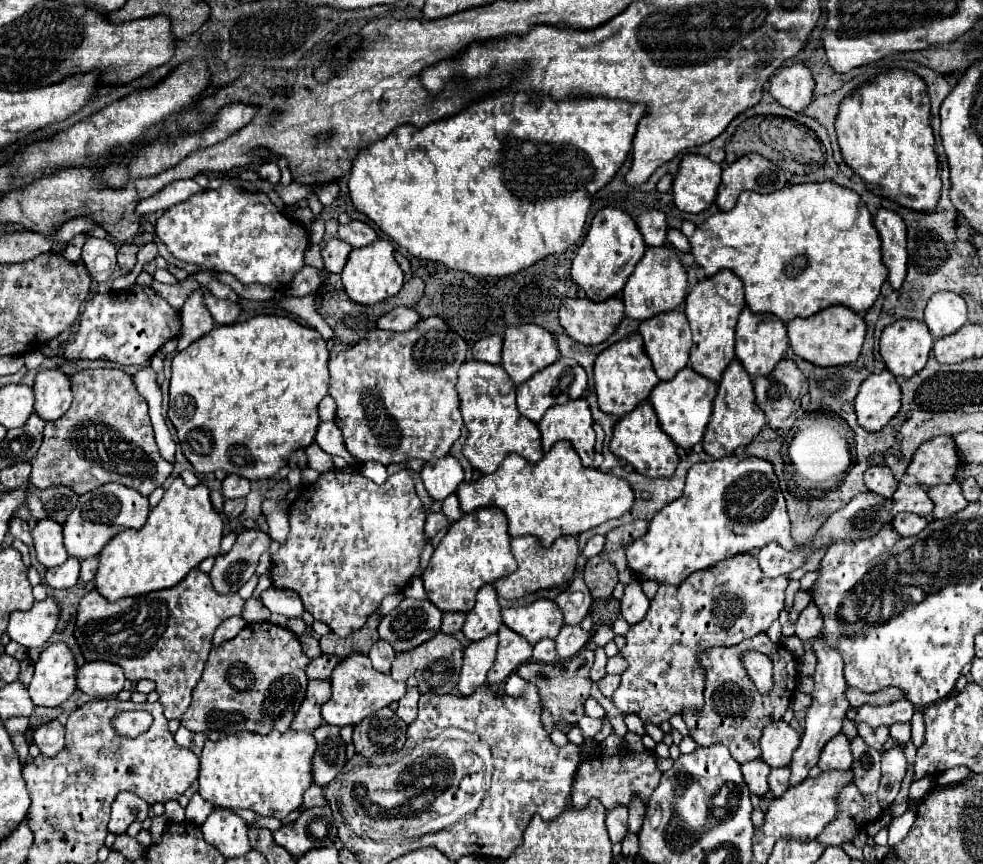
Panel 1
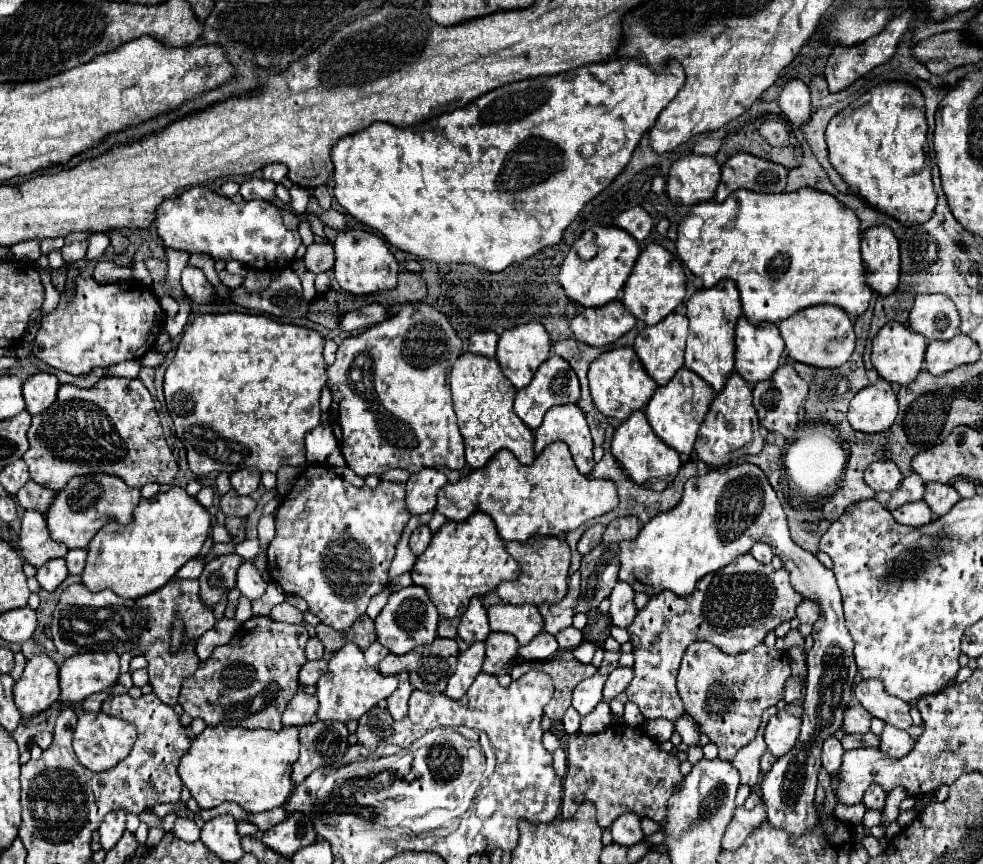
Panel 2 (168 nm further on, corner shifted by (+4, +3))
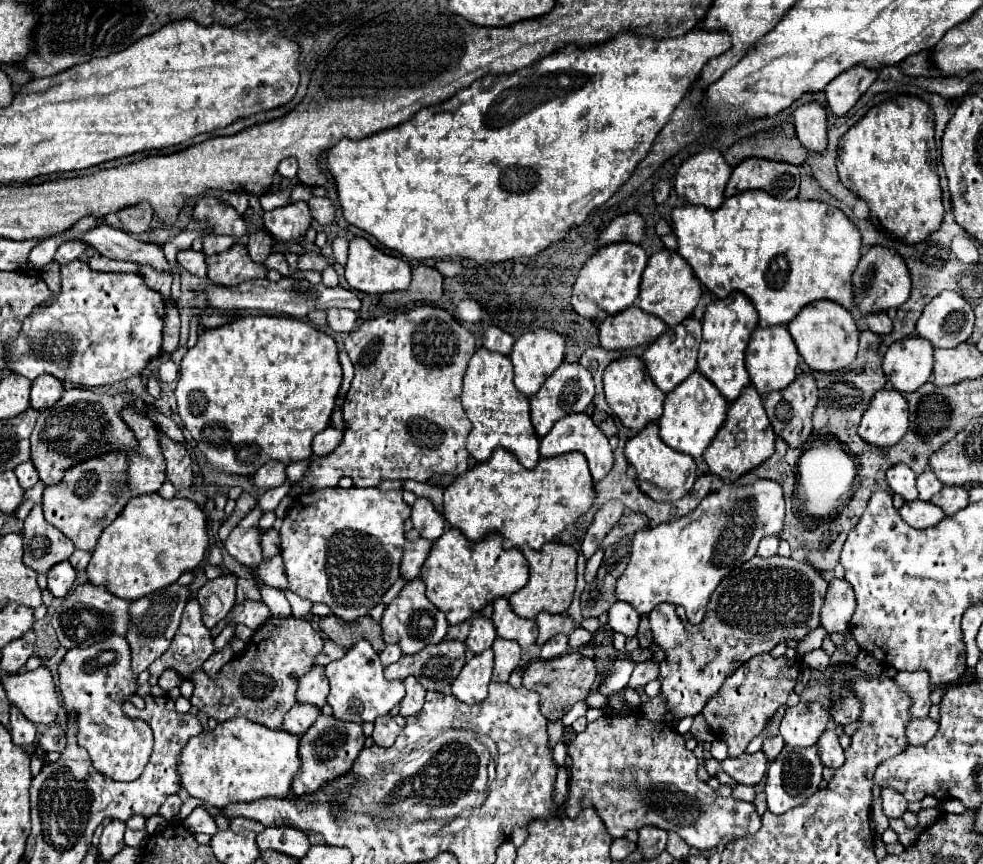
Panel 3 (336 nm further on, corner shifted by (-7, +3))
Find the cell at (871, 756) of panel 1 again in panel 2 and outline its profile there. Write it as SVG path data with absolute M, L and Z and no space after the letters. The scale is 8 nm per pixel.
M872 785L872 787L864 793L862 803L864 803L868 809L882 811L882 809L884 809L884 803L886 803L886 793L884 793L884 791L880 791L880 787Z

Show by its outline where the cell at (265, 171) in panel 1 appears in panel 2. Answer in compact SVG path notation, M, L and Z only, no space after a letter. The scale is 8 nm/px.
M272 163L272 165L266 165L266 167L262 169L262 173L264 173L264 179L274 181L274 183L280 183L280 181L286 177L286 165L282 165L282 163Z

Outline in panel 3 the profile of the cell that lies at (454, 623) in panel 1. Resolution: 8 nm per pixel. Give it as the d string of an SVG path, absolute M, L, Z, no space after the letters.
M463 621L459 625L451 625L445 639L457 639L457 641L465 641L467 635L469 635L469 623L471 621Z

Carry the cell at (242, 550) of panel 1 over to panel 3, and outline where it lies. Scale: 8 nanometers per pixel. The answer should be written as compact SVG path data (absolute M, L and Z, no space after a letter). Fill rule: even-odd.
M227 573L227 575L219 575L219 577L213 579L213 581L207 581L207 583L199 589L197 599L199 599L201 609L203 609L203 621L207 623L209 629L213 629L213 627L229 613L229 609L233 607L233 603L235 603L235 587L237 587L237 575ZM211 593L217 593L217 595L221 597L221 601L223 601L223 609L221 609L221 613L215 615L215 617L207 615L207 611L205 611L205 609L207 609L207 597L209 597Z

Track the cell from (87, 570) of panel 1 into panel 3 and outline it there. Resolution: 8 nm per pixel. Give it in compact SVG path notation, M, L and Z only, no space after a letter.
M75 549L75 553L69 557L69 561L71 561L71 565L77 571L83 571L89 565L89 561L91 561L91 553L89 551L81 551L81 549Z

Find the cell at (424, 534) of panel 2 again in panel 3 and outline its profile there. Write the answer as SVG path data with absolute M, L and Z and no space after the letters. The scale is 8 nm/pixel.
M417 539L417 541L407 541L403 547L403 561L401 561L401 575L405 577L405 581L411 581L415 577L419 577L419 569L423 565L423 561L427 559L429 551L431 551L431 541L429 539Z

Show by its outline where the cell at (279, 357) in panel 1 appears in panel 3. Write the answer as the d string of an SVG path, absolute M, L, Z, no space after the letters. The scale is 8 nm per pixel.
M261 315L261 317L239 317L233 319L231 323L225 323L223 327L213 327L207 329L199 335L195 347L191 347L183 361L181 361L181 371L179 371L179 383L175 389L175 397L177 397L177 409L179 409L179 417L185 423L185 427L191 431L193 439L197 441L199 451L205 455L205 461L209 467L217 469L217 471L225 471L225 473L237 473L237 475L253 475L263 463L267 461L281 461L285 465L293 463L293 461L303 461L309 459L313 455L311 449L311 441L313 437L329 427L331 421L331 411L335 407L335 397L341 385L341 365L337 359L337 343L331 335L317 331L313 325L291 319L291 317L271 317L271 315Z

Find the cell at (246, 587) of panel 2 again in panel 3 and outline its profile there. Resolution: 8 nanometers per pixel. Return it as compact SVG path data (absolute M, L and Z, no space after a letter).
M253 509L239 521L239 525L231 531L225 541L227 553L245 567L257 567L263 561L263 549L259 541L259 519L261 511Z

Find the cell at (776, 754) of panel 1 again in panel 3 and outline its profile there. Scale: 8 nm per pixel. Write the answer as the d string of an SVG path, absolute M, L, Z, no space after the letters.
M819 703L787 707L781 719L781 737L789 747L811 747L819 741L829 719L829 711Z

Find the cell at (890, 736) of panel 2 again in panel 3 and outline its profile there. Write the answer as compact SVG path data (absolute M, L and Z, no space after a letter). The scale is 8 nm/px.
M929 717L911 721L911 723L905 727L907 743L909 743L909 745L925 745L925 743L937 733L937 729L939 729L939 725L937 725L935 721L931 721Z

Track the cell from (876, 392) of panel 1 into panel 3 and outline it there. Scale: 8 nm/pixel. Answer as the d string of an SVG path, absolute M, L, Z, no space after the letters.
M881 389L873 395L869 407L863 413L859 435L871 445L891 447L907 431L907 401L895 389Z

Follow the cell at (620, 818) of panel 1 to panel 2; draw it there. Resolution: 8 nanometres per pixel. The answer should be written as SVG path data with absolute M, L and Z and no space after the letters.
M622 815L620 819L616 819L616 823L612 823L610 831L612 831L614 841L620 845L626 845L626 847L636 845L638 841L644 839L638 815Z

